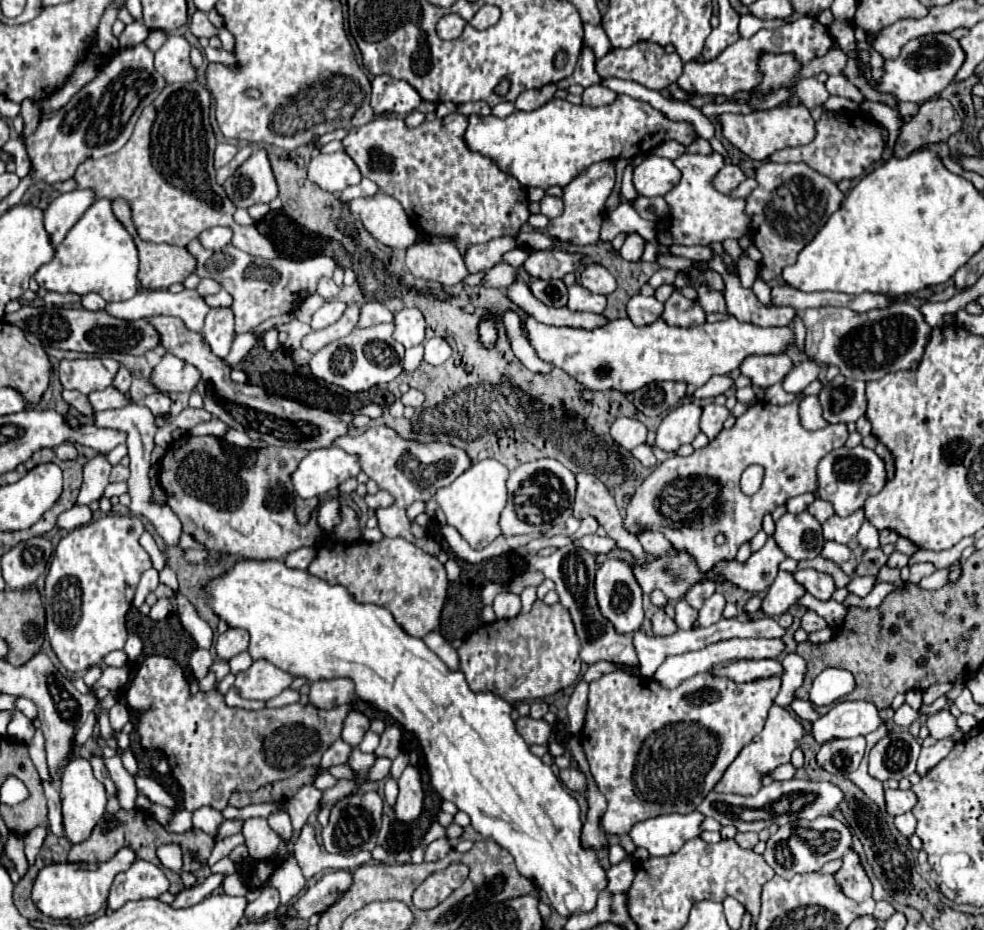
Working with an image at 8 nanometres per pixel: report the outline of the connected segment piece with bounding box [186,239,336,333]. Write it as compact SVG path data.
M192 239L186 249L196 257L198 267L196 273L200 277L210 277L222 283L222 287L234 297L232 311L236 317L236 333L250 331L252 327L260 325L262 321L288 313L302 301L304 291L310 295L316 289L316 283L322 277L332 277L336 269L336 261L326 255L318 255L306 261L290 261L290 259L278 259L278 261L262 261L260 257L250 257L248 253L240 251L234 245L226 245L222 251L210 251L204 249L198 239Z

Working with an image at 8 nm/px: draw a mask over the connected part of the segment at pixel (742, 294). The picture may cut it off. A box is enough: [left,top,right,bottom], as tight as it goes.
[694,255,796,327]

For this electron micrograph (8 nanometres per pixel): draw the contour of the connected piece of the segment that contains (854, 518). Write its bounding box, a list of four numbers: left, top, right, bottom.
[822,509,864,545]

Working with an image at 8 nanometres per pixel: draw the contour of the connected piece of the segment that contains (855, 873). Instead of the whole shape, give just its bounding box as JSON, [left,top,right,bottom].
[836,851,872,901]

